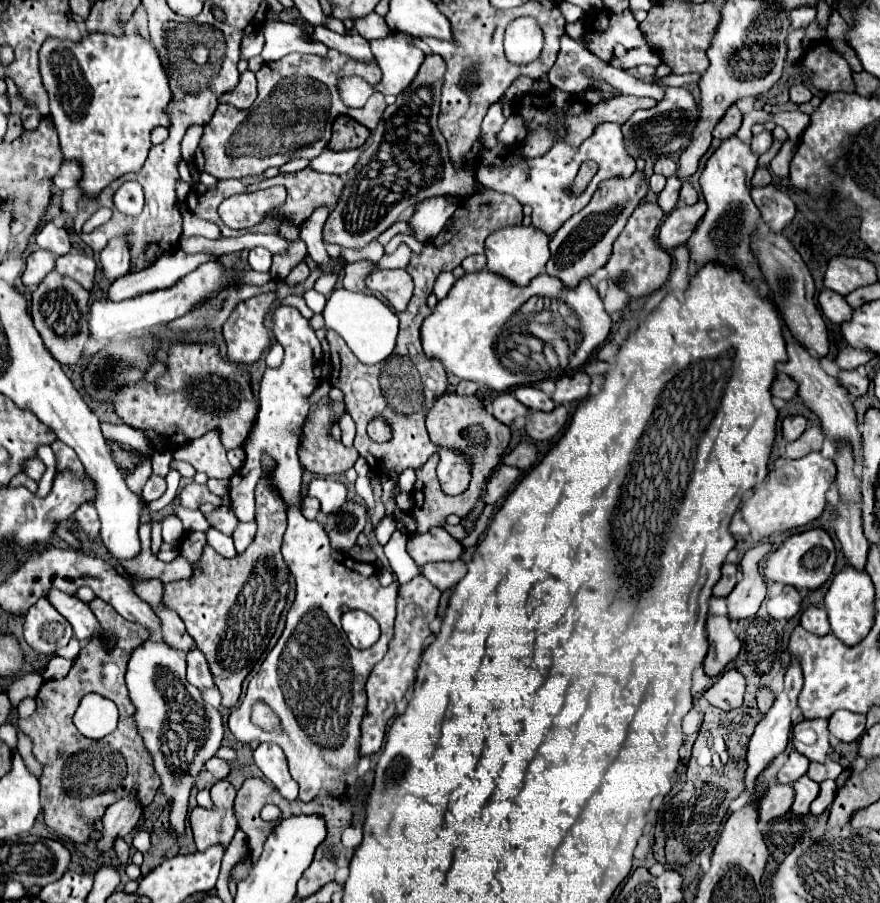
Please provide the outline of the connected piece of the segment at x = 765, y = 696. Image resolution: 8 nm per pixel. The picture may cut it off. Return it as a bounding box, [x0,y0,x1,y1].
[756,688,774,714]

